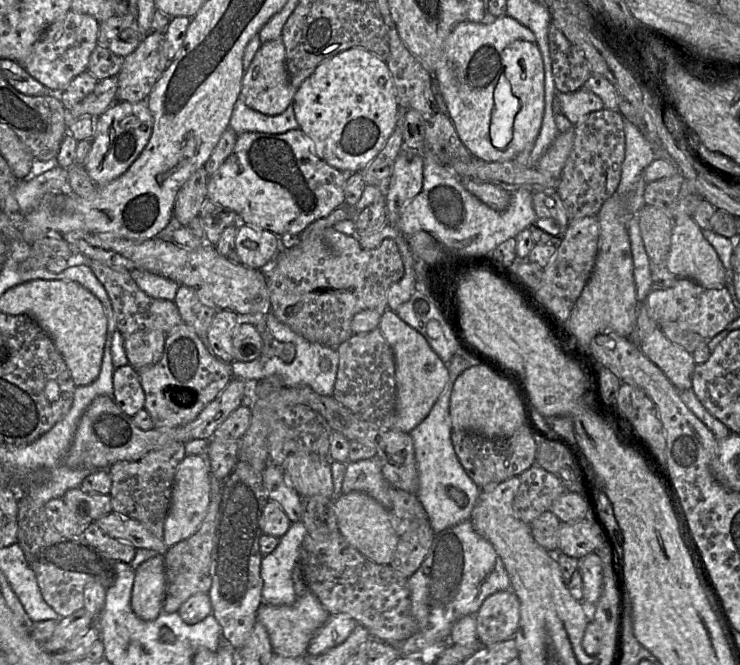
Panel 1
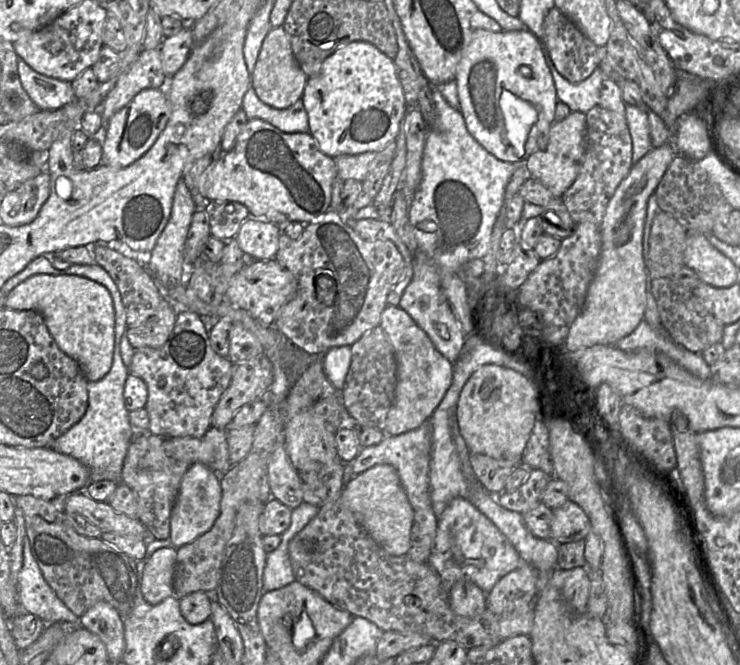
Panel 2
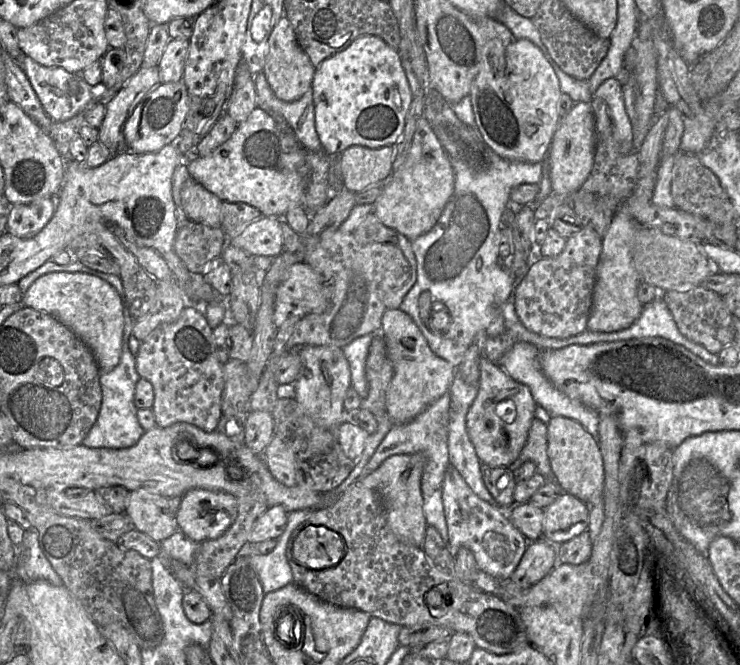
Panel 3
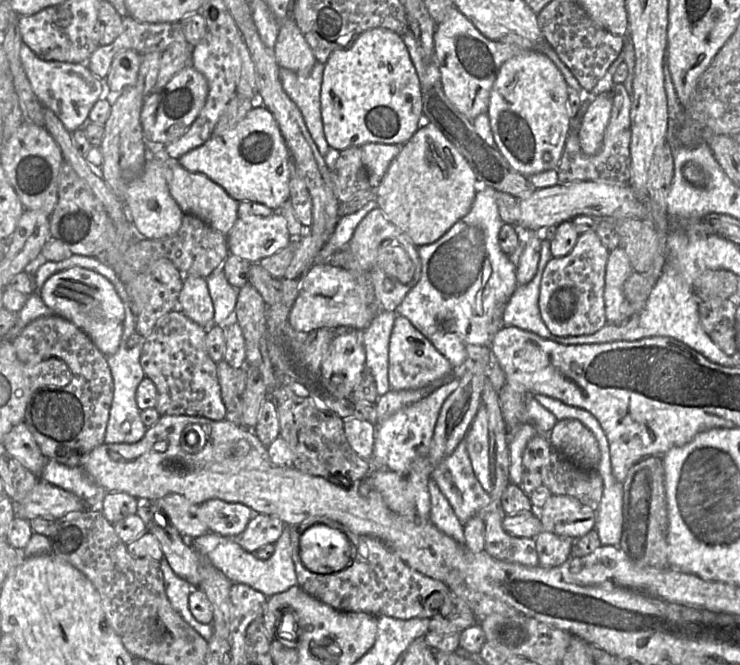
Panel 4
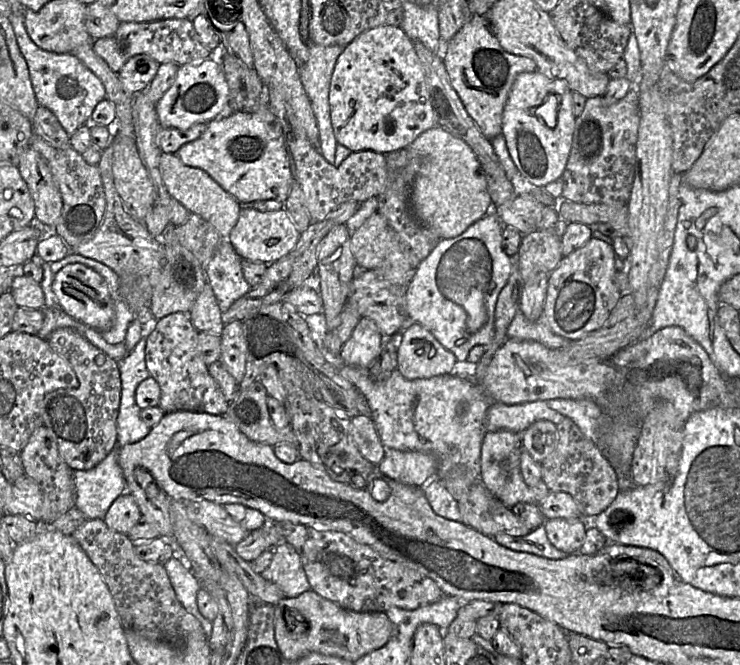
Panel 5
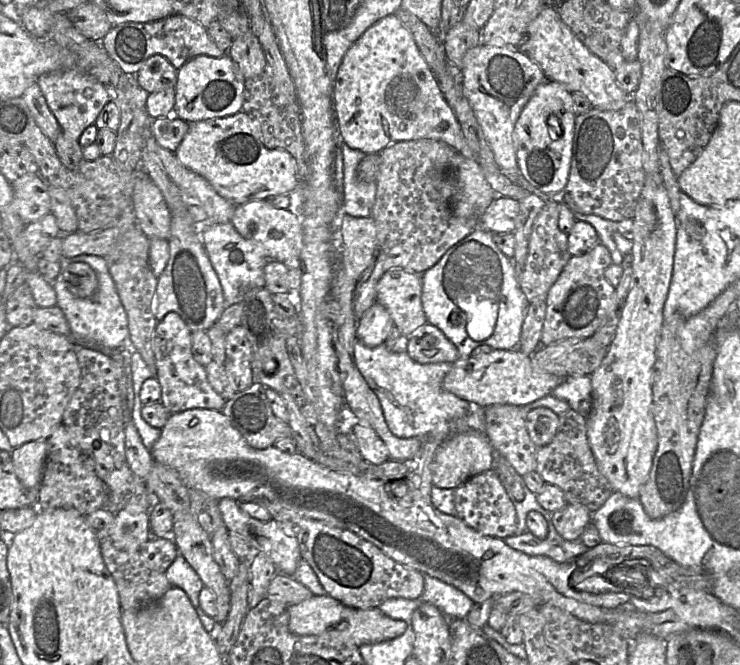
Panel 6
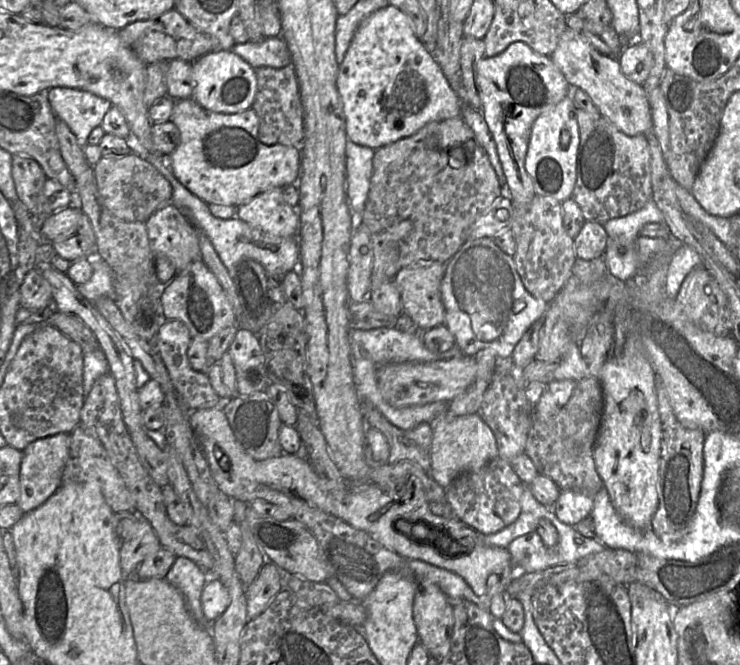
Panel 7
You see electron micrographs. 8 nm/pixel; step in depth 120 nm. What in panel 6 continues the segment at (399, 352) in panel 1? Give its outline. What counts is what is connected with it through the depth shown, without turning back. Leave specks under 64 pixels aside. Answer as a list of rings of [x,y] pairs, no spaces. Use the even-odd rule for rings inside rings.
[[[426,322],[410,336],[406,352],[416,362],[454,363],[460,358],[456,346],[436,326]]]

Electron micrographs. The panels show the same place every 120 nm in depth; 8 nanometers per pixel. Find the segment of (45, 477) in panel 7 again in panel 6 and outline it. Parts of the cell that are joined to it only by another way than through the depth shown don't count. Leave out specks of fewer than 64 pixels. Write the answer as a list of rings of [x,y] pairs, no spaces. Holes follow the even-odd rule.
[[[47,440],[31,441],[10,452],[19,481],[31,492],[38,492],[47,454]]]

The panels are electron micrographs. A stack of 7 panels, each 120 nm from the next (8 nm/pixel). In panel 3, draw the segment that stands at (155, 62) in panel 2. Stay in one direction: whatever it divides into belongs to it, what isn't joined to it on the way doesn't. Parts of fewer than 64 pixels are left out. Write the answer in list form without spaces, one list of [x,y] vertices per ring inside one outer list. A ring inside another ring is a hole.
[[[158,66],[141,67],[106,103],[105,116],[98,128],[98,142],[108,149],[111,156],[128,151],[124,124],[142,98],[159,83]]]

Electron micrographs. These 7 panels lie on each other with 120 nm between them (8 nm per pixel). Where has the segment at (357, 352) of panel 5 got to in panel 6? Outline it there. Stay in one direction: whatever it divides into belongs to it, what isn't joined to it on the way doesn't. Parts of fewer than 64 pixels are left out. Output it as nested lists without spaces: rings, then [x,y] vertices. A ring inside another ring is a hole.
[[[376,301],[358,320],[357,340],[368,347],[379,346],[386,341],[393,326],[387,309]]]

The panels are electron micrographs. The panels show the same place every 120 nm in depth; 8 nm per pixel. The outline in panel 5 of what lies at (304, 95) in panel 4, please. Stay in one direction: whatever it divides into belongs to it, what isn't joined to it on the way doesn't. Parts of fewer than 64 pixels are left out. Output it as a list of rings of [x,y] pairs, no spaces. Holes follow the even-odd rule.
[[[310,42],[309,56],[305,63],[298,66],[298,73],[304,91],[310,101],[311,109],[319,132],[319,150],[325,160],[334,164],[337,141],[335,139],[330,119],[329,88],[334,66],[339,55],[346,46],[321,46]]]

